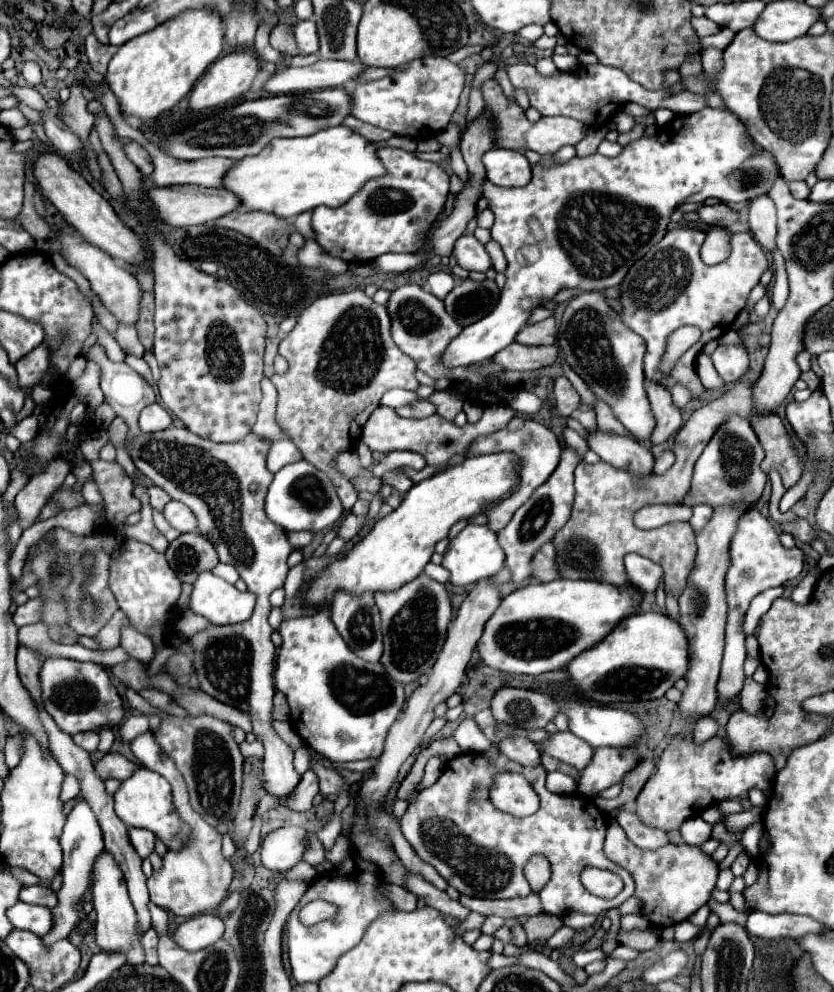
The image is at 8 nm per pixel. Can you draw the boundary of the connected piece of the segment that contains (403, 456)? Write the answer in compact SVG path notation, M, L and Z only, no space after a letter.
M393 451L384 455L384 459L373 466L372 473L374 476L381 478L385 472L396 469L396 467L412 467L416 471L426 467L426 461L422 455L414 453L414 451Z

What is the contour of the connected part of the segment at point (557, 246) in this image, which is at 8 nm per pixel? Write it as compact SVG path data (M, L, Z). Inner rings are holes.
M706 107L690 115L676 115L668 125L660 127L660 135L640 137L638 141L628 143L618 157L608 159L594 153L588 157L574 157L564 163L544 157L532 165L532 181L518 189L504 189L486 181L484 197L488 199L488 209L496 217L492 225L492 239L500 243L508 259L506 285L492 313L464 327L462 333L446 347L440 363L446 369L454 369L494 357L500 349L514 341L516 333L526 325L530 309L538 307L540 301L554 297L562 289L586 287L586 291L596 291L618 287L630 265L644 257L666 235L672 211L688 197L696 195L696 201L716 197L722 203L738 203L768 193L772 177L780 175L776 161L772 161L768 151L756 145L744 145L744 133L746 129L734 113Z

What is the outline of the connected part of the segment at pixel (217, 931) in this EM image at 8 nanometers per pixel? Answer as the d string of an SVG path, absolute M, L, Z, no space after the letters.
M198 915L176 927L172 939L186 951L200 951L224 933L224 921L218 915Z

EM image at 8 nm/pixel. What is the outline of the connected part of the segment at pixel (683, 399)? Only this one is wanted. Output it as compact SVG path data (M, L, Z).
M676 383L676 385L672 387L672 401L674 401L680 409L682 409L690 399L692 399L692 395L690 395L690 391L688 391L684 385Z

